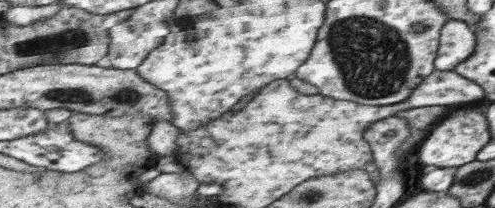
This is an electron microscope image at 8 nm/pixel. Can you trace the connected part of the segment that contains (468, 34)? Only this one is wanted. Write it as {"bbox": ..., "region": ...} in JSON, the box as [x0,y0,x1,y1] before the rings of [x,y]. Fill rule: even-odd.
{"bbox":[434,20,475,71],"region":[[[449,20],[441,31],[441,47],[434,65],[439,70],[451,71],[475,50],[474,30],[461,20]]]}

